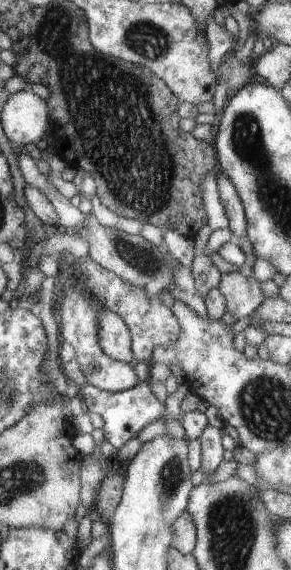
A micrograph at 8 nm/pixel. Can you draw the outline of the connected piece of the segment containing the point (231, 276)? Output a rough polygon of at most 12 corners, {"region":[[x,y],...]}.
{"region":[[239,271],[223,273],[218,289],[225,313],[237,321],[265,300],[260,282]]}

